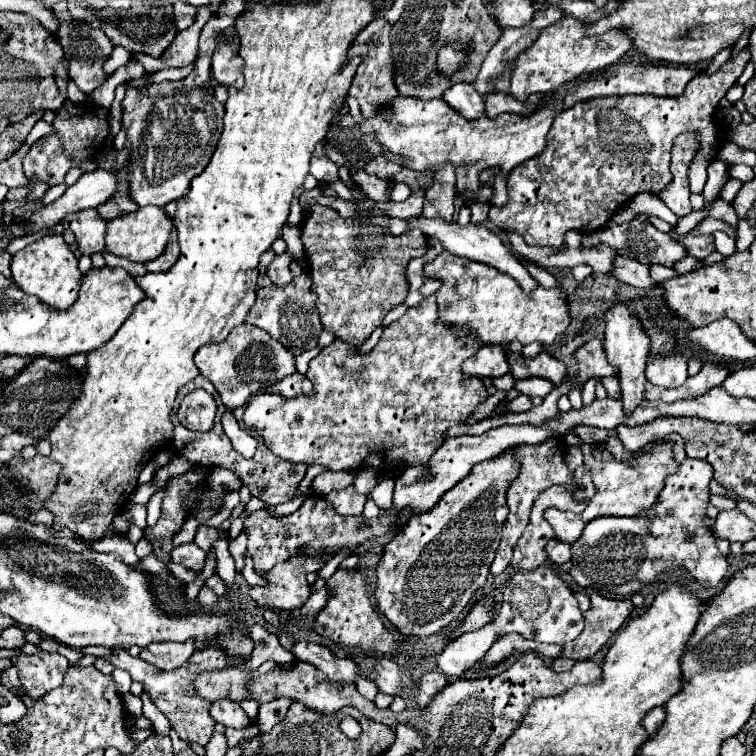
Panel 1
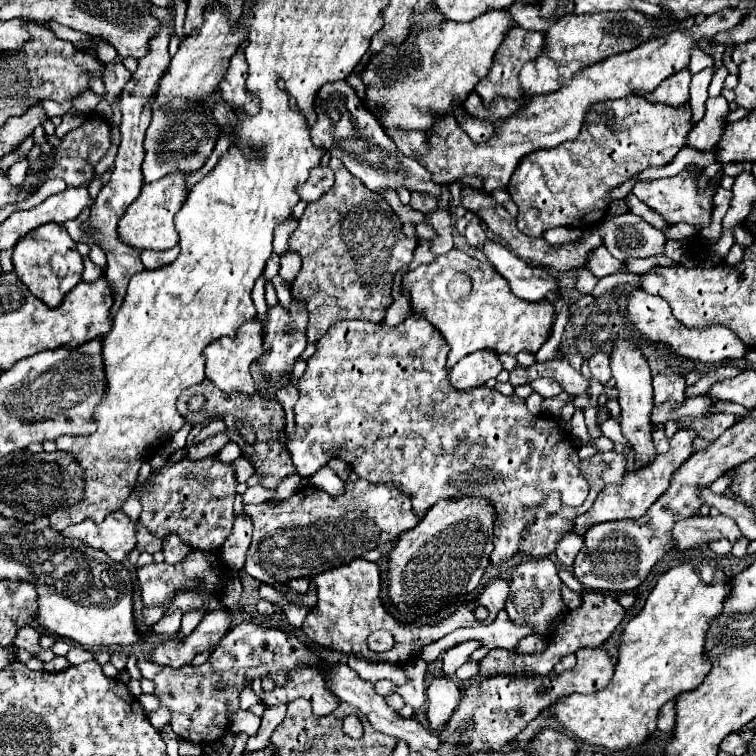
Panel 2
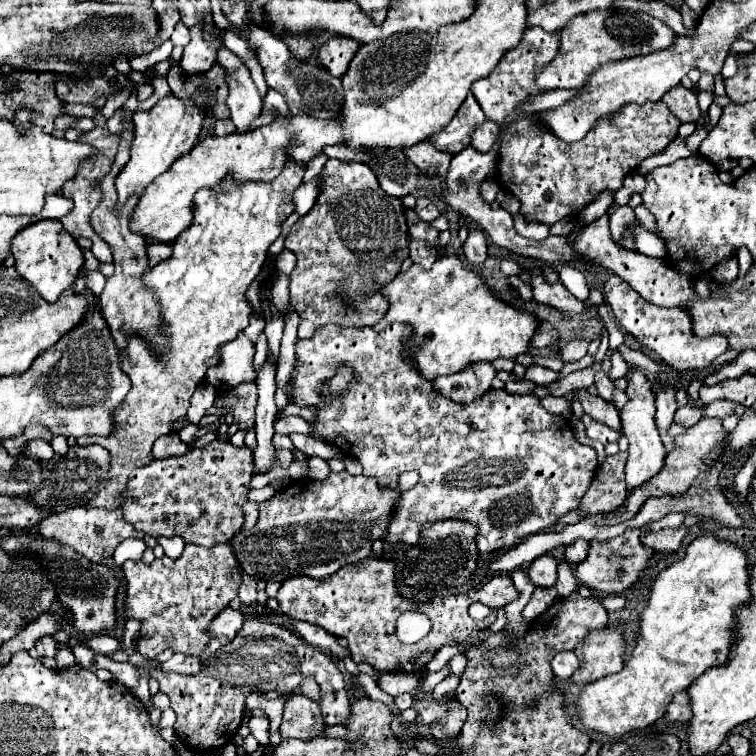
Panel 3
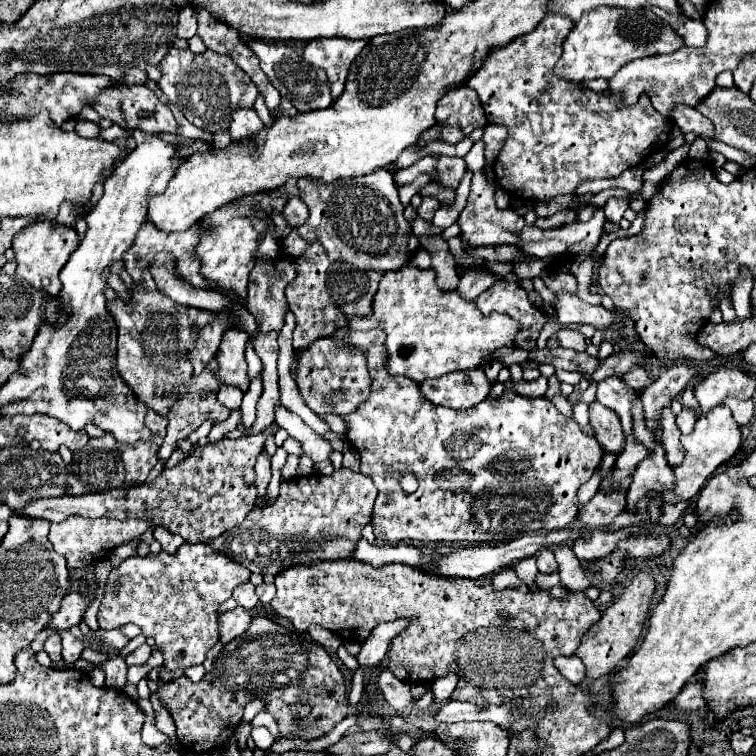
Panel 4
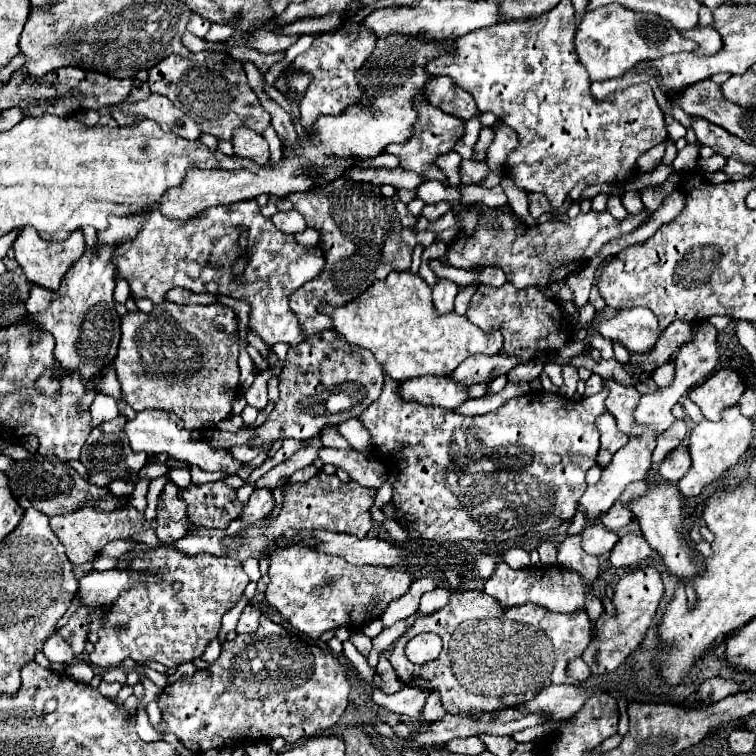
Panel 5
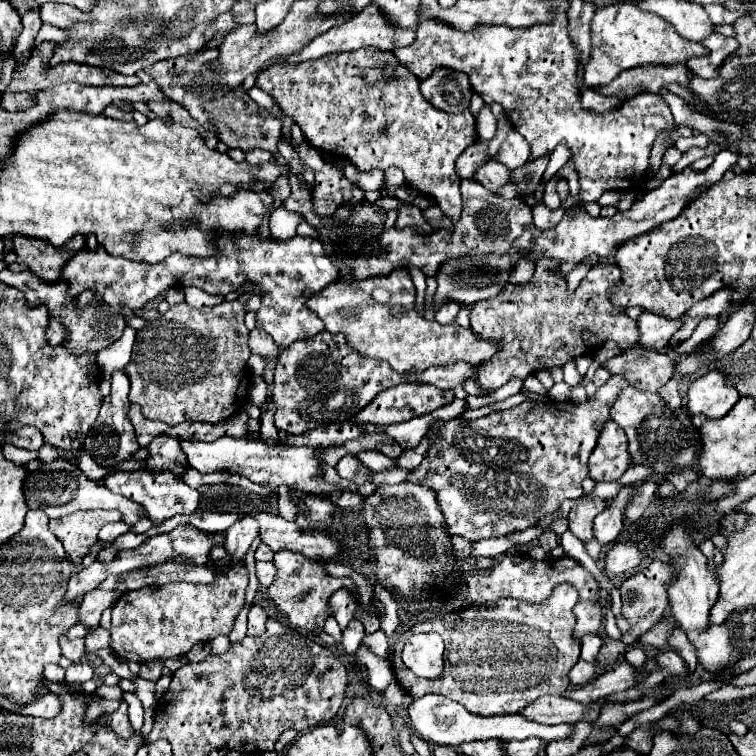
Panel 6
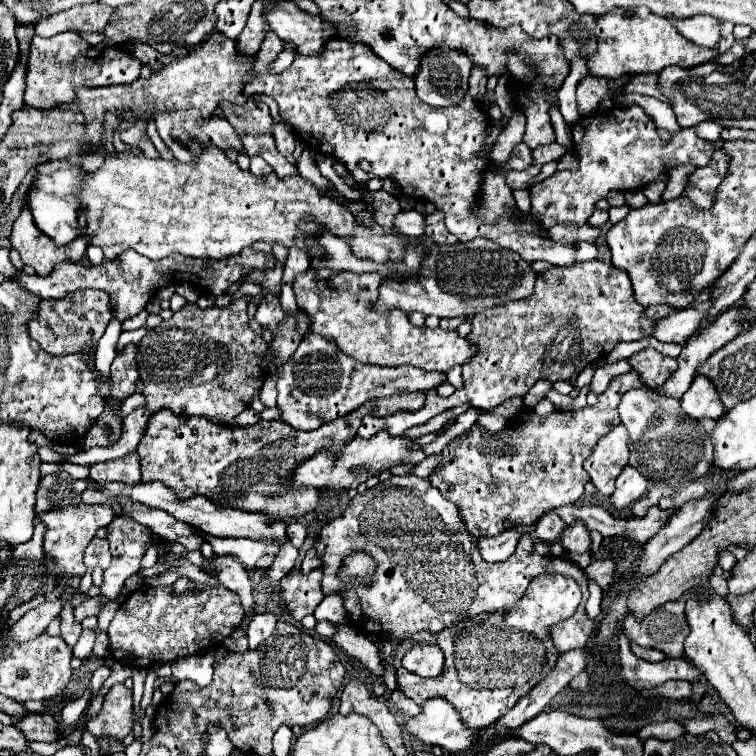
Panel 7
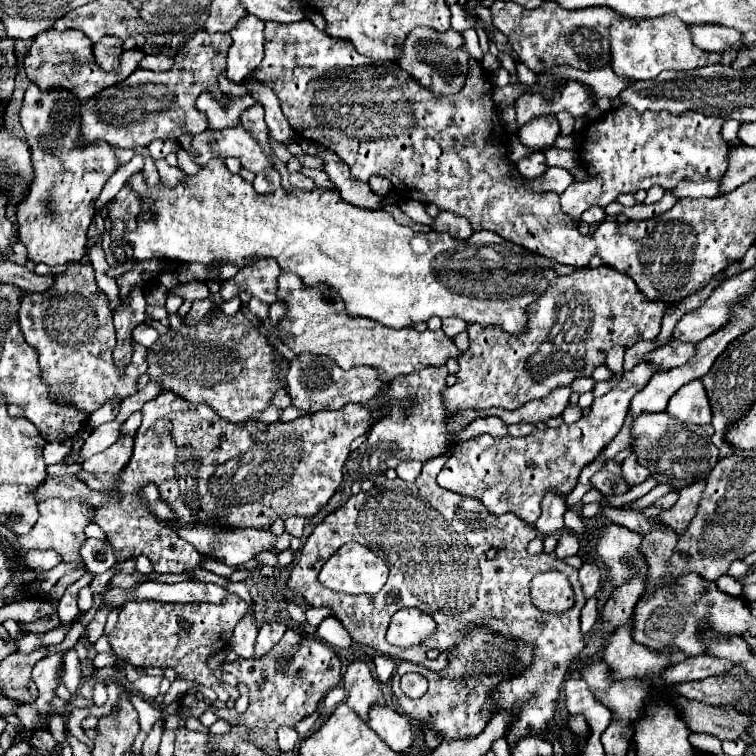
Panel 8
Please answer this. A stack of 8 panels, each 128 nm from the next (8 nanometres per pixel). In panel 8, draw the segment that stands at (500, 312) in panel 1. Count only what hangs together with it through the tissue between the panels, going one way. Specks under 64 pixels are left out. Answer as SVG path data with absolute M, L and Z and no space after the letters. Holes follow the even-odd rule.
M284 272L278 278L278 284L278 298L284 300L288 308L288 316L280 322L282 340L296 354L326 354L328 358L336 360L336 364L344 370L350 370L352 366L372 366L384 370L384 382L392 380L392 376L418 372L420 368L444 366L446 360L460 356L454 340L448 338L442 330L392 330L362 316L348 316L348 312L344 312L344 300L340 300L340 296L332 292L332 288L304 288L304 284L300 284L300 276L292 276L290 272Z

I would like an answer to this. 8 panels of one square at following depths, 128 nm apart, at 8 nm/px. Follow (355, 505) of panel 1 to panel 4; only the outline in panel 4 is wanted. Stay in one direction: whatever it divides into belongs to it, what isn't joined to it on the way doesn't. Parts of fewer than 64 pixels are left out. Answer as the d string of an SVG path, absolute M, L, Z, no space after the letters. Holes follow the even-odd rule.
M282 404L276 408L276 424L280 428L284 428L294 440L300 442L304 454L308 454L314 460L314 464L330 458L332 446L326 440L322 440L310 426L306 426L300 420L300 416L296 416L294 412L286 410Z

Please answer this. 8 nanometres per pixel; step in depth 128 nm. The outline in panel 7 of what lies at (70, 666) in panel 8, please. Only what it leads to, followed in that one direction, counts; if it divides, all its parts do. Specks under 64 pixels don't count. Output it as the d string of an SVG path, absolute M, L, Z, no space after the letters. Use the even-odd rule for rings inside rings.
M80 504L80 506L68 506L60 510L50 510L40 514L40 520L48 526L46 540L44 540L44 550L54 558L56 566L66 574L62 580L74 574L84 574L84 562L82 562L82 552L88 546L88 542L96 536L96 530L102 526L108 526L116 512L108 506L92 506L92 504ZM64 606L62 608L62 614L60 614L60 632L62 632L62 638L66 640L66 644L72 648L82 632L82 626L78 622L74 622L74 616L72 616L72 606Z

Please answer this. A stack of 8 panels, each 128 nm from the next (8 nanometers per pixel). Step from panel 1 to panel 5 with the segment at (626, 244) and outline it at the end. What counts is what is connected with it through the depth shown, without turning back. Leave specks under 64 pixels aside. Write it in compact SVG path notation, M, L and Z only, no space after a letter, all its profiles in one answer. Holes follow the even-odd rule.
M610 196L610 198L608 198L608 212L610 212L616 220L624 220L624 214L628 214L618 196Z

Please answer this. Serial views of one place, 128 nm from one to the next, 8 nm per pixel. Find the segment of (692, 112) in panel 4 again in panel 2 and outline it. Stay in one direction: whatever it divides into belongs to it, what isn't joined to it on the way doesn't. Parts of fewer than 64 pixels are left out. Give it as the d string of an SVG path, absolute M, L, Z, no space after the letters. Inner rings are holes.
M686 68L684 72L670 76L668 80L664 80L664 84L660 84L654 92L650 92L646 96L646 100L650 102L662 102L662 104L670 104L670 106L682 106L690 100L688 94L688 86L690 86L690 70Z

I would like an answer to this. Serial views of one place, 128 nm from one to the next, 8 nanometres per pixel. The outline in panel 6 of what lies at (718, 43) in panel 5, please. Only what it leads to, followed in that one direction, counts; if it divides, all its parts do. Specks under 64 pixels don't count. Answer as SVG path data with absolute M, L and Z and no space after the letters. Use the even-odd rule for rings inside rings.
M716 32L708 40L702 40L702 44L708 48L708 52L710 52L708 59L710 64L714 66L719 66L738 48L738 42L734 38L726 38L726 36L716 34Z

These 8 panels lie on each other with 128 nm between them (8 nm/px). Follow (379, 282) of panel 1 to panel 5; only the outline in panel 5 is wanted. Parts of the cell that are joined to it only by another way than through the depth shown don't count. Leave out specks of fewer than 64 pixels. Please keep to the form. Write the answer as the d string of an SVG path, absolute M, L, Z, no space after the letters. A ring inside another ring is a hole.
M337 178L332 184L319 188L320 192L328 194L328 198L322 198L316 208L314 230L320 234L320 250L328 262L316 280L306 282L300 288L302 298L298 298L298 290L290 296L290 308L298 316L306 338L332 328L332 320L326 320L324 314L318 314L320 304L340 306L348 304L348 300L356 300L356 296L366 292L374 280L384 280L390 272L408 270L412 262L412 250L418 242L428 246L436 240L432 232L412 232L412 228L402 228L400 216L394 210L394 200L382 196L380 186L370 182L354 182L350 178Z

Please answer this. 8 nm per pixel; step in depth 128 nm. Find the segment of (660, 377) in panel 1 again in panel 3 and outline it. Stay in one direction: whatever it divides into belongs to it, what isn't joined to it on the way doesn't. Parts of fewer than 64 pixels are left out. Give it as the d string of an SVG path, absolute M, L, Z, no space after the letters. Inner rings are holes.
M662 388L656 392L656 424L662 436L662 442L666 446L666 450L674 450L674 438L670 438L668 426L672 424L672 416L678 410L678 402L676 402L676 390L674 388Z

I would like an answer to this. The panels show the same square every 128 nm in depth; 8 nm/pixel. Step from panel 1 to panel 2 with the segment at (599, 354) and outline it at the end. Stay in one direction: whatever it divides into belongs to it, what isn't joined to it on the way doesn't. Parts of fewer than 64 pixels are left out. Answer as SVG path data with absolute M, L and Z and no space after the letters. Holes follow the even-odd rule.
M596 352L588 358L588 366L590 366L590 372L594 378L598 378L602 384L606 380L610 380L610 366L608 366L608 354L604 352Z

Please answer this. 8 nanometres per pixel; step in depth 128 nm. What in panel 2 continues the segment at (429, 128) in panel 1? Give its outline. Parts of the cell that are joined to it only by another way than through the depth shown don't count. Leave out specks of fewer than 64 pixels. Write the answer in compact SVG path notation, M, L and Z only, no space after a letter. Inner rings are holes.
M748 4L722 10L718 14L708 16L702 24L694 24L690 28L690 36L686 34L686 30L674 30L662 38L654 38L640 44L640 48L634 48L632 52L620 52L620 56L610 56L600 64L592 64L592 68L584 68L576 72L570 84L560 88L560 92L532 96L530 104L526 104L524 108L508 116L500 124L500 128L494 130L492 140L488 140L488 144L474 144L468 138L468 134L456 124L454 116L444 116L444 120L440 120L440 124L436 124L432 132L426 132L428 154L416 160L424 164L424 168L428 168L436 184L452 184L462 176L478 174L484 178L486 192L492 192L496 188L506 188L516 164L524 156L536 150L560 146L566 140L574 140L580 134L584 116L592 104L602 100L624 98L628 94L644 96L652 92L662 80L666 80L674 72L688 68L692 46L696 46L700 38L706 38L710 44L714 44L712 40L714 34L734 28L744 18L746 12L748 12Z

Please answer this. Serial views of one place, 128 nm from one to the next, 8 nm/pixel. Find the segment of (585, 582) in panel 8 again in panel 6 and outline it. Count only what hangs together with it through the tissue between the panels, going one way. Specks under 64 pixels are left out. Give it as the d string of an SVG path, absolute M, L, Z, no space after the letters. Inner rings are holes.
M618 542L606 556L606 570L612 574L628 572L642 562L642 552L636 542Z

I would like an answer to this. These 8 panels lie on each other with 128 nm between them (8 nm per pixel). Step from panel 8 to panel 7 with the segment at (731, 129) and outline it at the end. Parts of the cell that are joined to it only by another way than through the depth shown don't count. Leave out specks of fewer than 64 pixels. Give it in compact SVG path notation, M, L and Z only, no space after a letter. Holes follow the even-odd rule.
M704 122L704 124L698 124L696 126L696 136L706 140L706 142L714 142L714 140L720 140L720 126L712 124L712 122Z

